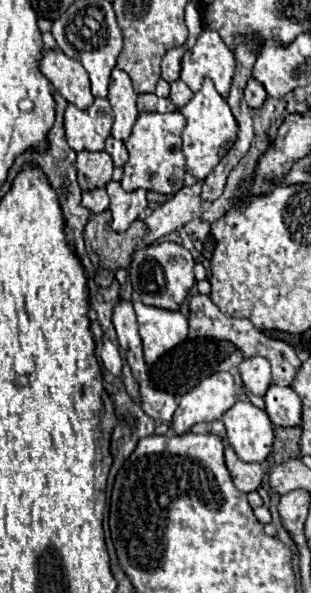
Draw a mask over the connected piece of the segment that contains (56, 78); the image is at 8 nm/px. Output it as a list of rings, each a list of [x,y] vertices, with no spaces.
[[[60,48],[44,50],[38,60],[40,72],[50,80],[50,84],[76,108],[88,108],[94,100],[90,92],[90,80],[86,70],[78,60],[68,58]]]

